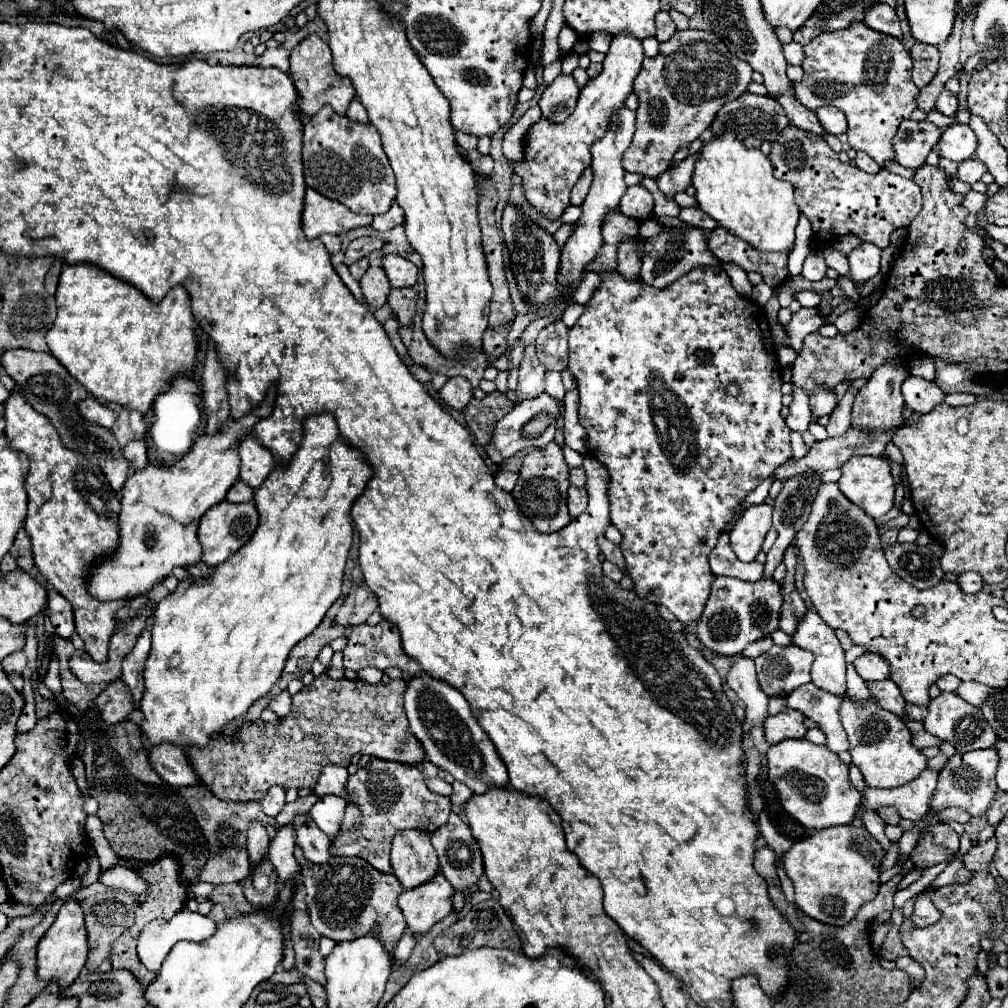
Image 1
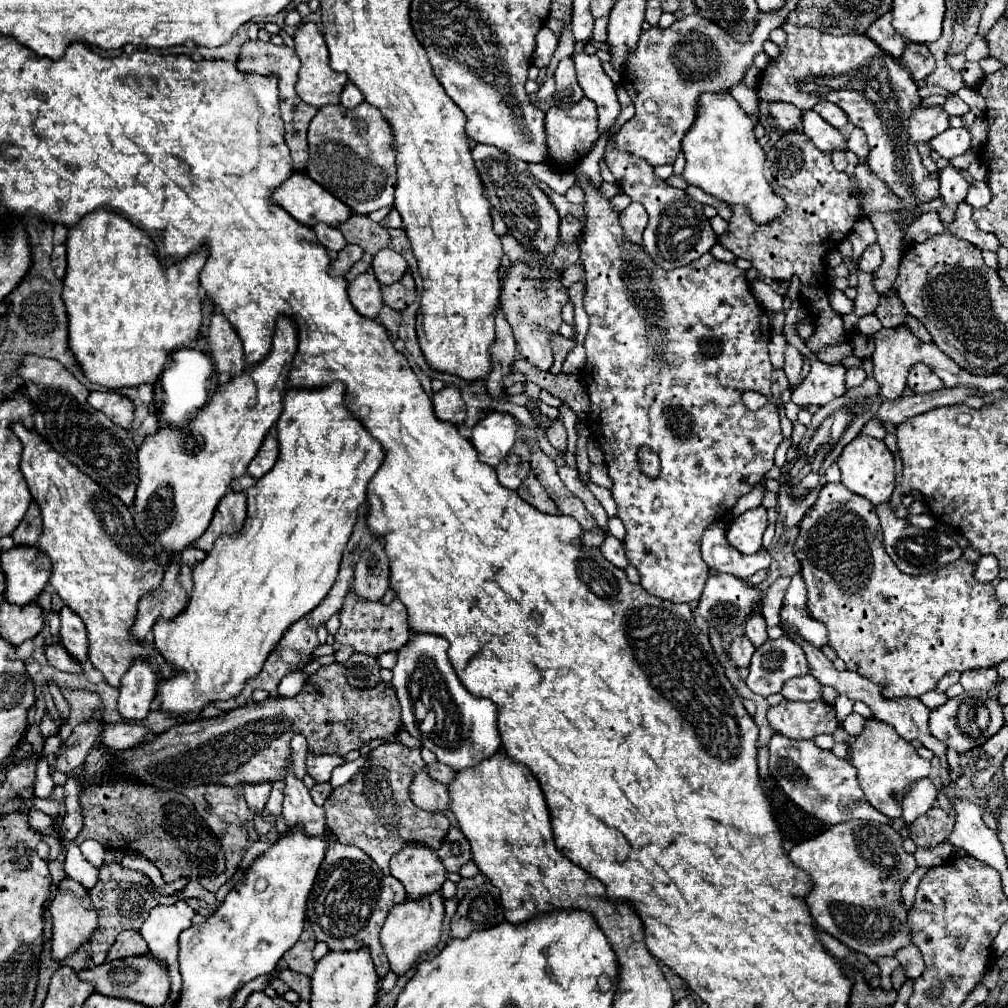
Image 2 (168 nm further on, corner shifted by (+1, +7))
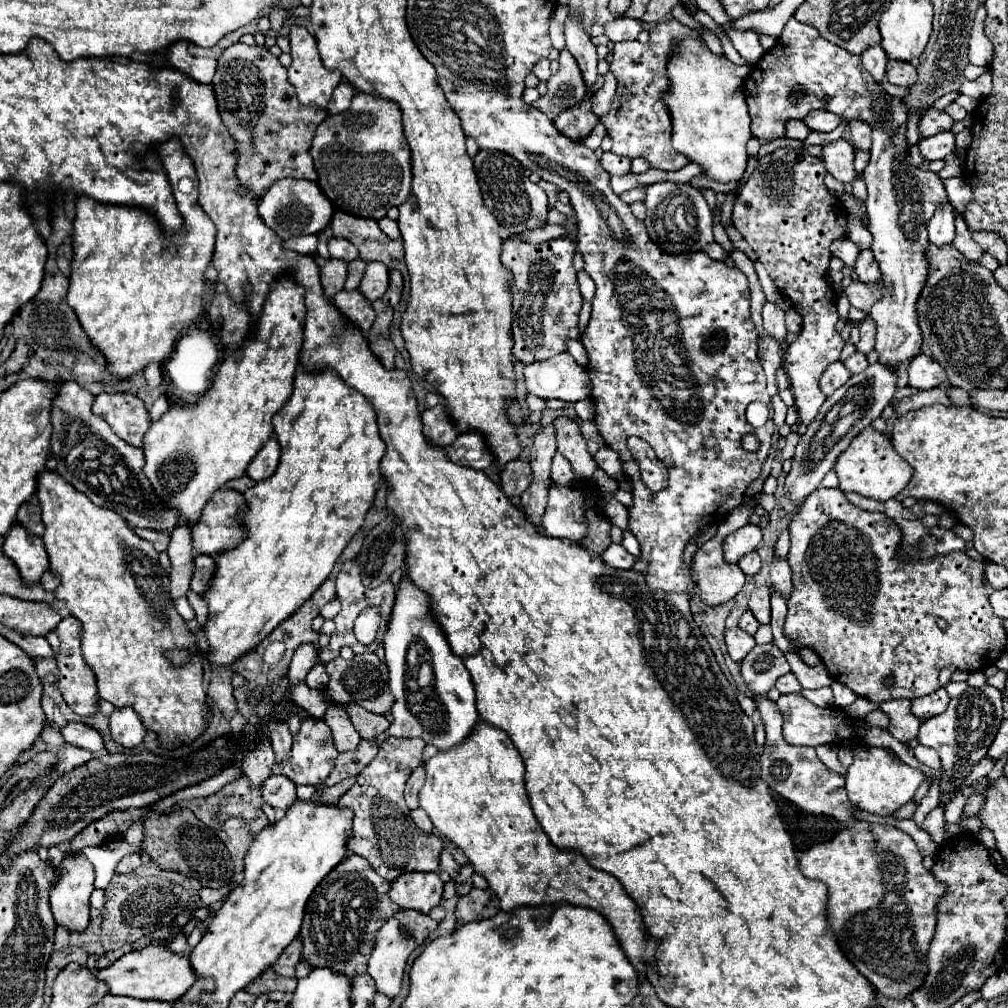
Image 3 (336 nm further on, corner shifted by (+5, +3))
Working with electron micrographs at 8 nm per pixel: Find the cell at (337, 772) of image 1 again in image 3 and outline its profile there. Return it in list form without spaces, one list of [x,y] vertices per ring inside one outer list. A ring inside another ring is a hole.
[[[302,720],[302,728],[294,738],[290,758],[282,764],[282,774],[294,784],[324,784],[334,768],[338,750],[334,748],[330,728],[324,720]]]

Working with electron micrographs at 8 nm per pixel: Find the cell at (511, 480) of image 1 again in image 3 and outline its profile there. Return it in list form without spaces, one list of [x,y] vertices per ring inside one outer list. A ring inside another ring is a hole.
[[[514,460],[510,464],[504,466],[504,470],[500,470],[500,488],[506,496],[520,496],[530,480],[532,480],[532,470],[530,464],[526,460]]]

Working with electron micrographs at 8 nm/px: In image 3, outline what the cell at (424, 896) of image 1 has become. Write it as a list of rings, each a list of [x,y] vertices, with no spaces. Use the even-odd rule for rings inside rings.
[[[400,910],[396,912],[390,920],[382,924],[382,928],[376,932],[376,946],[372,952],[372,958],[368,962],[368,972],[376,980],[378,992],[394,998],[400,988],[402,988],[402,978],[404,978],[404,968],[408,962],[408,956],[426,944],[428,936],[438,928],[438,922],[432,920],[428,914],[416,912],[416,910]]]

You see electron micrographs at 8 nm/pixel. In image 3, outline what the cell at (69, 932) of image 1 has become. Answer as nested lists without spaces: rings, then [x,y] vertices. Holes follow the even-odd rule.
[[[64,856],[60,866],[60,876],[50,888],[50,908],[58,926],[64,926],[70,932],[82,932],[88,928],[90,922],[90,894],[94,890],[94,870],[92,864],[82,856]]]

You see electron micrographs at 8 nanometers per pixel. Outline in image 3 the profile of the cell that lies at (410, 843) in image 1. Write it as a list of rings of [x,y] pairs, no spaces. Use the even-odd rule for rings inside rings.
[[[406,872],[392,882],[390,898],[400,908],[428,914],[442,900],[442,886],[438,872]]]

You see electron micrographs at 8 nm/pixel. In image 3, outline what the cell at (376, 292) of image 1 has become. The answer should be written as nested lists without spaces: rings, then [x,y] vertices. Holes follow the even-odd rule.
[[[340,290],[332,300],[334,300],[334,304],[338,304],[340,312],[346,318],[350,318],[354,324],[358,324],[358,328],[362,332],[370,330],[376,314],[360,290]]]

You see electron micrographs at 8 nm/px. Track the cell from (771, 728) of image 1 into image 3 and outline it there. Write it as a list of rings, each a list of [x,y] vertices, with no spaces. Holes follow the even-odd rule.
[[[788,694],[780,696],[776,702],[780,714],[782,714],[782,730],[784,730],[784,740],[788,744],[798,744],[798,746],[818,746],[818,744],[842,744],[846,740],[854,738],[854,726],[856,722],[846,716],[846,712],[838,706],[830,708],[818,708],[812,702],[808,702],[802,694]]]

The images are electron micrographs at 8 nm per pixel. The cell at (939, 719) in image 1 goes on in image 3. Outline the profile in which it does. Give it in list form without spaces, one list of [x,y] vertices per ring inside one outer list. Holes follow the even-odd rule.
[[[990,684],[982,688],[970,686],[962,696],[952,698],[942,714],[922,722],[918,742],[928,748],[934,748],[940,754],[946,772],[944,784],[940,786],[942,794],[950,796],[956,788],[964,786],[964,780],[972,764],[980,762],[986,756],[986,750],[992,744],[1000,724],[1002,724],[1002,692]]]

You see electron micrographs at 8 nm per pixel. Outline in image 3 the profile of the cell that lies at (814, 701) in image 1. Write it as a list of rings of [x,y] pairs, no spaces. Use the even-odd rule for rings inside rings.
[[[790,672],[786,676],[780,676],[780,680],[776,682],[776,690],[780,694],[800,694],[802,692],[802,686],[800,682],[796,680],[796,676]]]

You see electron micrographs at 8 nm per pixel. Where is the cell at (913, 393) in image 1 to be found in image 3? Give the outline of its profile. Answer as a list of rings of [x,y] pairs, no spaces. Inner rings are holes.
[[[918,354],[910,360],[908,376],[910,376],[910,386],[916,390],[932,390],[946,382],[944,368],[938,362],[930,360],[926,354]]]

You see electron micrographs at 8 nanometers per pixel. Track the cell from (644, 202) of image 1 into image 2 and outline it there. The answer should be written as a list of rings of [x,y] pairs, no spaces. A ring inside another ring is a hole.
[[[614,140],[608,142],[604,160],[606,160],[610,172],[614,174],[616,182],[622,186],[622,192],[646,208],[650,220],[644,230],[644,246],[646,246],[646,252],[650,254],[650,258],[658,266],[662,266],[664,270],[674,270],[678,266],[686,266],[692,260],[706,254],[718,242],[718,238],[710,226],[710,220],[704,214],[704,204],[688,198],[688,194],[684,190],[674,188],[674,186],[666,184],[664,180],[660,180],[646,160],[642,160],[634,154],[622,152]]]

